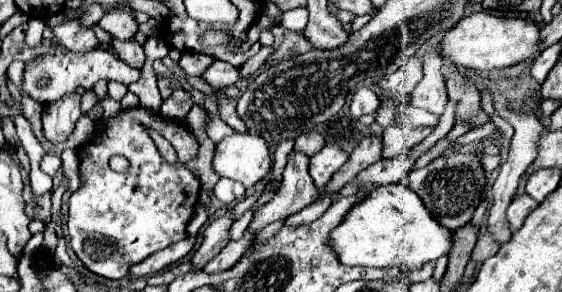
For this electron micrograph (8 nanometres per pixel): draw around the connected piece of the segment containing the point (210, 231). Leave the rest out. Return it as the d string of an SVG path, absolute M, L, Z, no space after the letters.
M225 213L223 217L211 221L207 225L207 229L203 231L203 241L199 245L199 249L195 251L191 263L195 267L195 273L203 271L203 267L215 257L219 255L219 251L229 243L229 227L231 227L233 219L229 213Z

